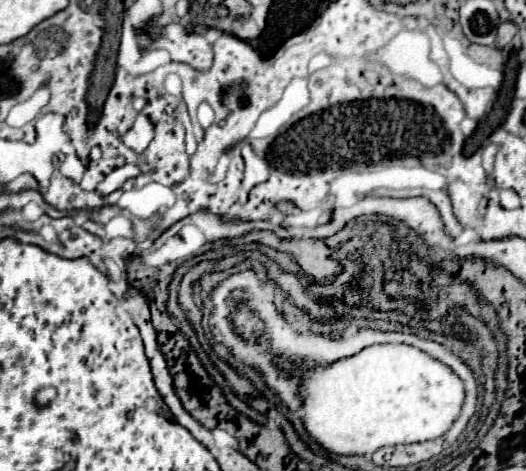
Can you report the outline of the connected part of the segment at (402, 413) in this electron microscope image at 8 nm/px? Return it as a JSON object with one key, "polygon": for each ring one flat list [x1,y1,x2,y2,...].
{"polygon":[[371,346,353,358,303,376,303,420,307,432,329,452,373,454,381,446,433,440,455,422,465,390,463,382,425,352,403,346]]}

